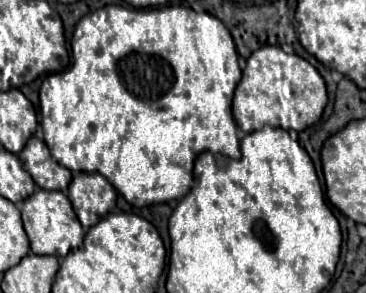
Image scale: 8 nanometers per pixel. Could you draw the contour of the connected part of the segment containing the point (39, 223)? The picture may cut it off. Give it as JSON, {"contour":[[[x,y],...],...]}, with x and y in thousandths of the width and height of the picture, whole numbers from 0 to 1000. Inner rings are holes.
{"contour":[[[126,645],[93,652],[60,700],[60,761],[82,816],[82,850],[98,870],[175,877],[191,850],[219,843],[230,809],[230,782],[208,747],[191,679],[169,652],[126,652]]]}

